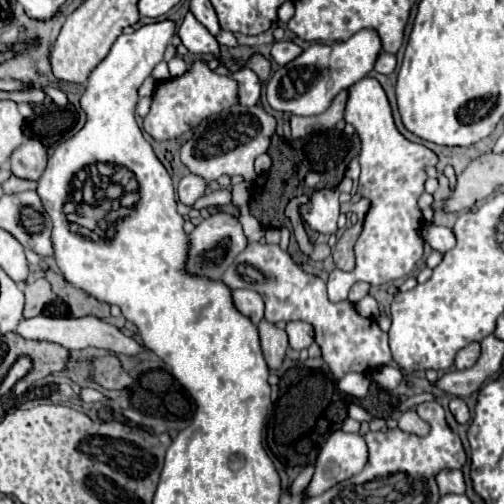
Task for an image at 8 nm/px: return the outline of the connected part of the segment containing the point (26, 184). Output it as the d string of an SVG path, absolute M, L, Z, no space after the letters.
M11 176L7 182L3 182L3 190L7 194L15 194L15 192L23 192L23 190L35 190L37 184L29 182L29 180L21 180L17 176Z

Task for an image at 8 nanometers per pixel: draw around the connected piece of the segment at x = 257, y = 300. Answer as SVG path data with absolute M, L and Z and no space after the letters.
M233 290L233 304L235 308L247 316L253 324L259 324L263 320L263 300L253 290Z

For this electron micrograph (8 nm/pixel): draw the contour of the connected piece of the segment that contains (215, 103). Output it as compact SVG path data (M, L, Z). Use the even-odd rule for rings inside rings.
M195 62L193 68L173 80L159 82L151 112L145 116L145 132L155 140L171 140L195 128L201 120L233 106L237 102L237 82L231 76L213 74L205 62Z

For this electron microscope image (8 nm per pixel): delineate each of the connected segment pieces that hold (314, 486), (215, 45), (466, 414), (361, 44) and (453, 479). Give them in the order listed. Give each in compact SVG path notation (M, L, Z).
M335 430L323 444L317 462L315 474L303 490L305 498L319 496L331 486L359 474L367 462L367 444L361 434L349 434Z
M189 12L179 28L179 36L183 40L183 44L187 46L189 52L193 54L213 54L215 58L219 58L221 62L221 50L219 50L219 42L215 40L213 34L209 34L209 30L205 30L205 26L201 26L195 16Z
M453 398L449 403L449 410L460 424L465 424L471 419L471 413L466 403L460 398Z
M359 30L357 34L353 34L349 40L345 42L333 42L333 44L311 44L301 56L297 56L293 62L289 62L287 66L281 66L269 80L267 84L267 102L273 110L281 110L287 114L297 114L297 116L315 116L321 114L329 108L329 104L333 102L333 98L341 92L351 88L355 82L359 82L361 78L365 78L377 60L377 54L383 52L381 46L381 38L375 30Z
M443 470L437 476L441 494L465 494L465 478L461 470Z

